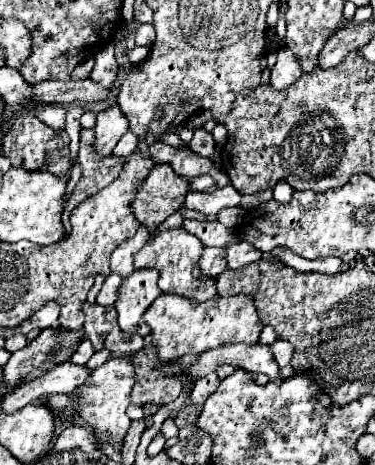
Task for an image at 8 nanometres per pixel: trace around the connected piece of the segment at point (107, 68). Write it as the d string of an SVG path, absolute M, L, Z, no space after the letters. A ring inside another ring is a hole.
M109 43L105 47L105 51L95 53L94 59L95 65L91 71L90 79L103 87L111 87L117 79L117 73L119 73L119 63L115 59L113 43Z

